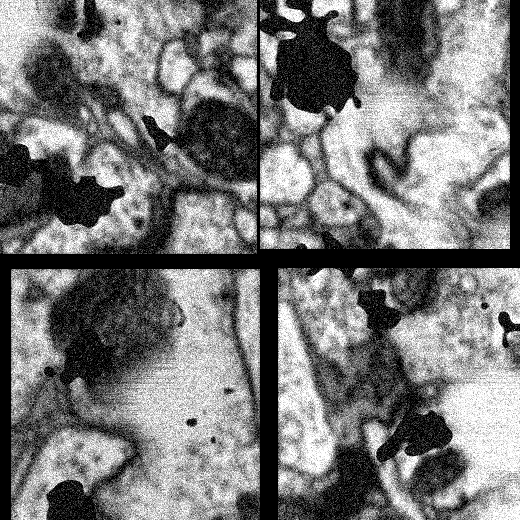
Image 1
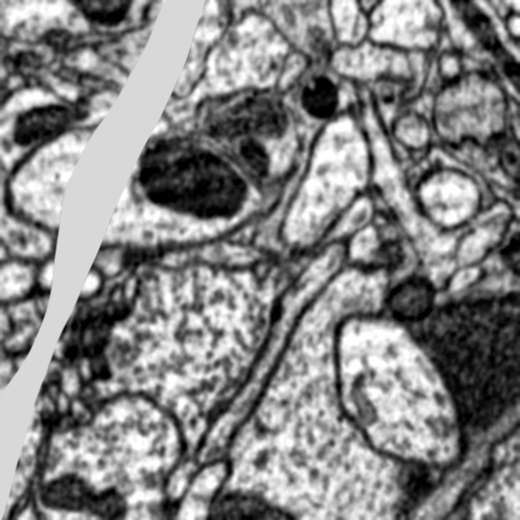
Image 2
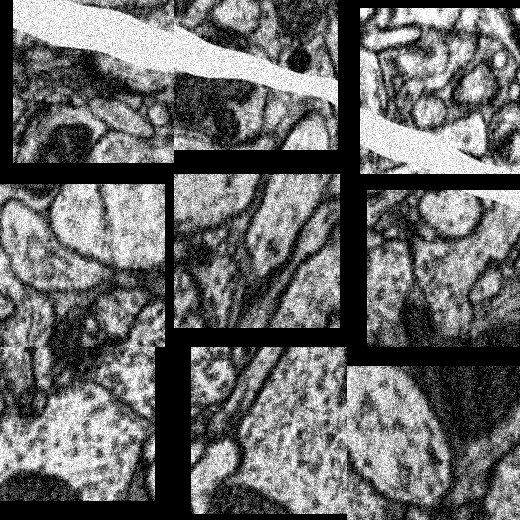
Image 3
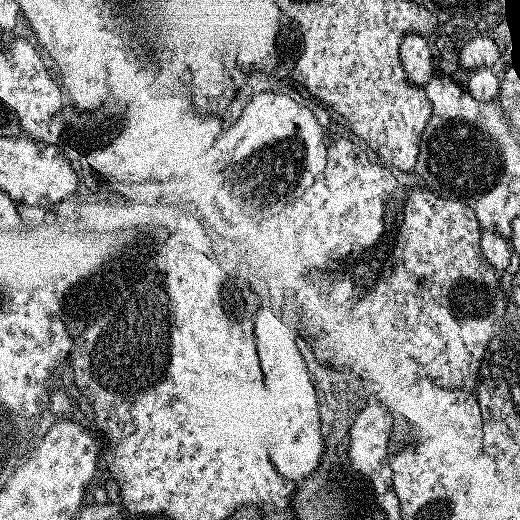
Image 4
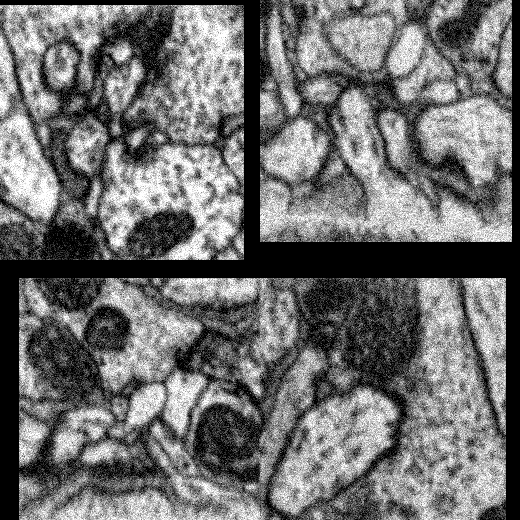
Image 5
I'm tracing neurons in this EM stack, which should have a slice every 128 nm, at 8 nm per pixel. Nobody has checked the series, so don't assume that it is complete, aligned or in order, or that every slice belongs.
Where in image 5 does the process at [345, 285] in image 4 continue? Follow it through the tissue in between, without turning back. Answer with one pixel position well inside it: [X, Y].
[121, 85]

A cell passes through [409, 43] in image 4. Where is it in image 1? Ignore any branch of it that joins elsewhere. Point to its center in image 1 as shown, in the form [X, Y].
[177, 67]

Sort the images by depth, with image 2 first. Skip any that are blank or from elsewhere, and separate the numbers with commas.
2, 3, 5, 1, 4

